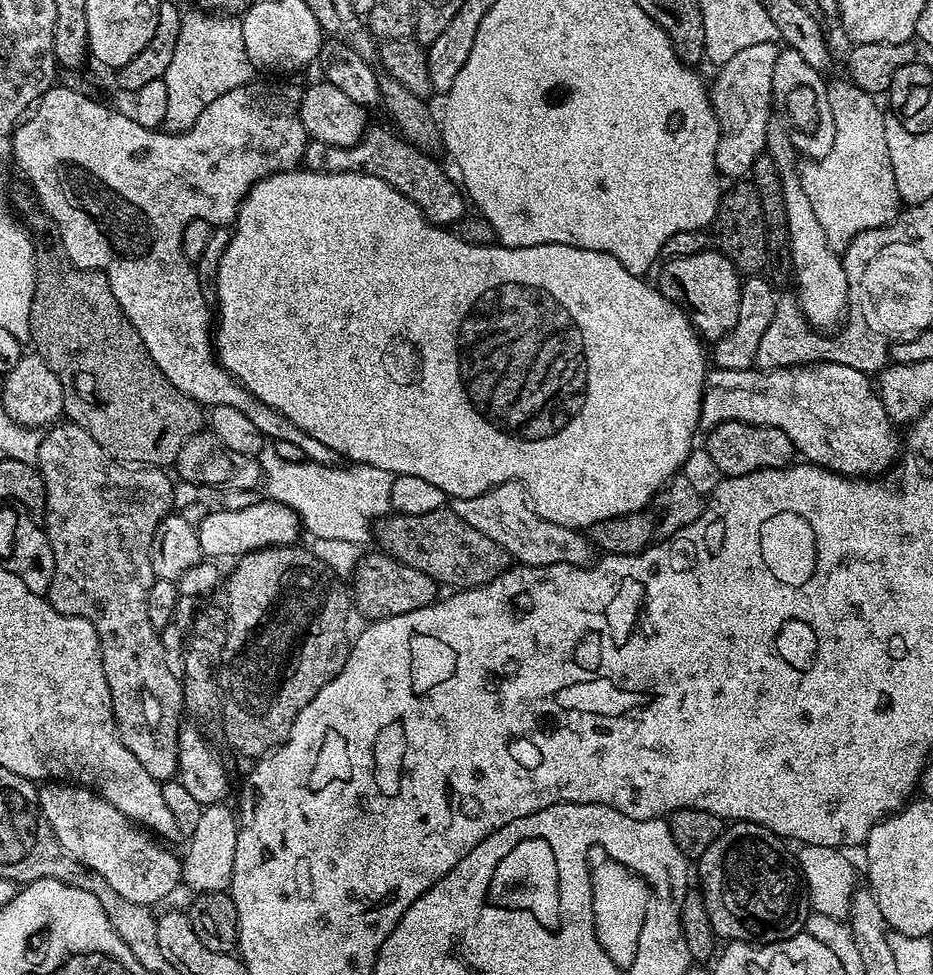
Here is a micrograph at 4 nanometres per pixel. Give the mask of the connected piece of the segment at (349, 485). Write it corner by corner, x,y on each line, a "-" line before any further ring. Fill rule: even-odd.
271,450
265,451
265,456
261,455
259,462
263,495
269,500
292,508
303,531
309,532
309,537
335,538
337,541
354,542
364,546
373,535
374,525
389,511
393,475
386,470
378,470
378,466
349,463
344,466
348,468
336,468
337,466
305,462
303,459
286,461
276,457

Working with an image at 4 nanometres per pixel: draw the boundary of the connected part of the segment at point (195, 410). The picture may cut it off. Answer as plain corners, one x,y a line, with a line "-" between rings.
63,247
48,248
36,254
36,289
30,306
31,343
54,370
64,391
64,416
76,424
114,460
129,466
164,468
175,465
182,442
205,427
205,409
178,390
158,370
146,350
138,330
126,318
118,298
110,290
103,272
77,268

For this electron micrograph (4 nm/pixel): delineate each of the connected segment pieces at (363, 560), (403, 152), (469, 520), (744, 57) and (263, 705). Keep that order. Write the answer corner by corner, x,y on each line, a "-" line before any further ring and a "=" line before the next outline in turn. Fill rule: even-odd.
373,550
372,553
361,555
360,560
356,564
350,575
352,582
352,596
350,592
350,600
356,603
356,608
365,616
365,621
385,620
391,616
398,614
410,614
410,610
422,610
426,606
436,603
438,599
438,585
435,580
431,580
426,574
422,574
422,570
414,570
414,566
406,566
402,562
398,562
394,557
389,556
379,550
=
395,131
364,133
363,140
349,148
339,148
329,144
309,143
304,150
303,167
310,172
361,172
374,178
382,178
398,194
410,198
414,206
432,224
455,226
466,215
466,196
461,185
452,180
432,161
433,157
427,152
421,152
401,138
=
515,480
497,484
489,492
483,492
474,498
453,499
450,507
454,514
458,514
458,518
462,518
462,522
466,522
466,526
474,526
478,534
486,534
486,538
505,548
517,565
528,564
531,568
541,568
551,564
587,566
593,563
594,548
587,535
574,528
546,522
546,518
532,509
523,486
=
758,42
758,46
749,46
747,50
741,50
734,54
730,62
719,65
716,81
710,84
710,99
712,109
718,118
720,137
718,138
718,150
716,151
716,171
721,177
736,176
732,178
744,178
749,175
754,162
765,155
764,139
766,138
766,126
768,120
774,114
772,102
772,75
774,74
774,62
778,62
781,49
770,42
=
287,546
287,547
269,547
262,549
255,549
252,552
248,552
243,556
239,557
232,565
236,564
232,568
232,573
227,573
226,576
226,584
228,580
228,602
226,601
226,613
227,613
227,621
228,621
228,637
225,640
225,646
222,650
221,660
218,669
218,679
220,686
220,702
222,705
222,721
224,720
224,736
229,740
230,743
233,744
234,747
237,748
238,751
241,752
244,756
252,756
251,758
259,758
269,752
272,749
276,748
278,745
284,743
287,740
288,735
290,734
290,730
294,726
294,718
298,718
298,714
309,704
314,697
318,694
318,690
322,690
322,686
326,686
331,682
334,677
342,670
342,666
346,662
346,658
348,657
348,650
350,647
350,635
348,636
348,632
344,629
344,600
346,604
346,596
340,593
340,584
341,581
337,579
336,576
333,575
331,569
329,569
326,565
324,565
321,561
318,560
312,553
309,551
307,547
302,546
302,548
298,548
299,546

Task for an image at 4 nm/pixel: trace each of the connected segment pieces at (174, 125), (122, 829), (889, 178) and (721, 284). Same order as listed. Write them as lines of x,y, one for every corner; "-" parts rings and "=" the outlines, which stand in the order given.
185,11
180,17
180,33
174,45
174,59
166,66
164,85
168,87
168,105
163,127
169,132
185,132
194,122
198,122
198,114
214,102
214,98
222,98
230,90
249,83
253,79
254,69
246,54
246,42
242,38
242,19
236,14
209,14
204,12
=
48,782
39,793
40,815
52,827
57,842
85,868
106,878
110,890
135,904
156,906
163,896
175,890
176,884
178,888
182,864
177,853
175,856
167,852
163,843
141,831
92,789
67,782
=
847,79
827,81
830,110
836,119
834,146
830,154
821,160
808,162
802,168
802,181
806,190
806,198
810,198
810,206
814,206
814,214
818,214
818,222
822,222
822,230
826,234
826,242
838,254
848,251
850,242
858,234
866,230
882,228
892,223
898,215
902,201
895,188
894,170
891,169
890,153
886,146
886,133
883,129
885,113
876,105
877,97
=
705,250
698,254
686,254
682,258
665,259
659,265
660,293
688,314
688,321
705,341
715,342
723,338
734,326
740,301
741,273
719,250

